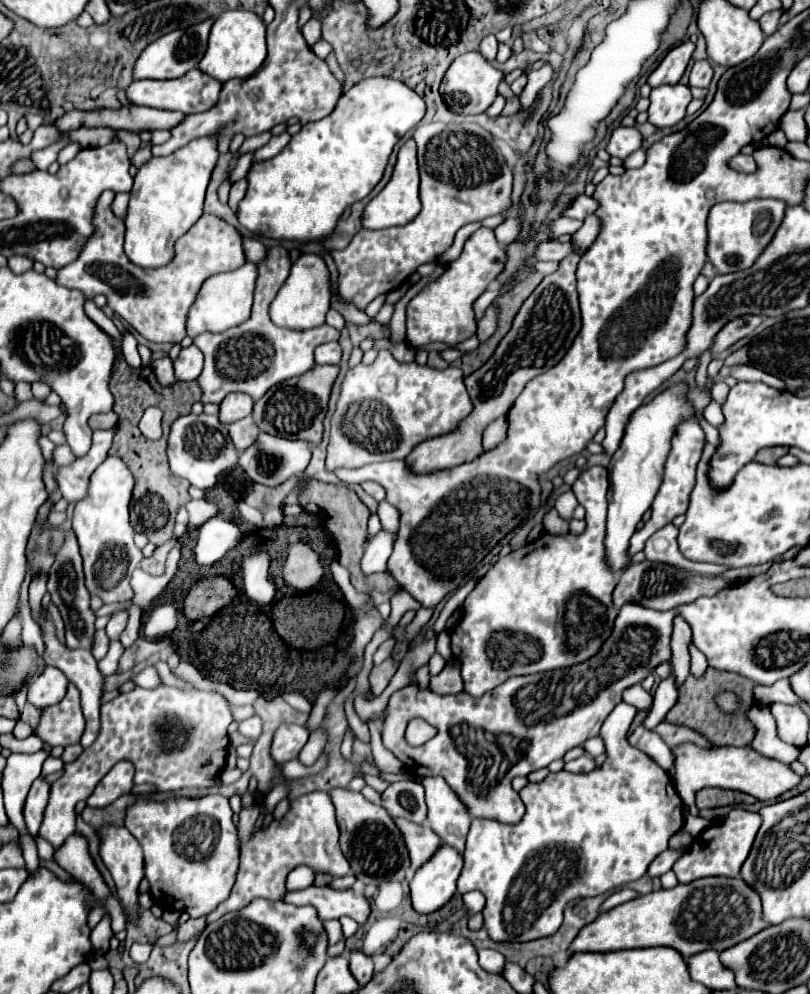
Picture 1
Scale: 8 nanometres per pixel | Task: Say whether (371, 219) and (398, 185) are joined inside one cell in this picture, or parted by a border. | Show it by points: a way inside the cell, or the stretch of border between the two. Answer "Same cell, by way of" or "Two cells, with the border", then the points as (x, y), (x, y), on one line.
Same cell, by way of (387, 219)

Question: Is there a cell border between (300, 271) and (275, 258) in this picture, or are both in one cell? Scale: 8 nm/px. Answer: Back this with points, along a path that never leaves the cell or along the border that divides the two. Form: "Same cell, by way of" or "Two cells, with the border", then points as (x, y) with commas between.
Two cells, with the border (293, 263), (286, 282), (282, 285), (276, 298), (270, 305), (269, 314), (271, 320), (278, 327), (293, 330), (313, 329), (325, 324)

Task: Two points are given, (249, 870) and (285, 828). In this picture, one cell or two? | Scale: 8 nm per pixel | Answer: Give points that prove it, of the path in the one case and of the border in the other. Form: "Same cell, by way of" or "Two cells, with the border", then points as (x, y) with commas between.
Same cell, by way of (266, 870)

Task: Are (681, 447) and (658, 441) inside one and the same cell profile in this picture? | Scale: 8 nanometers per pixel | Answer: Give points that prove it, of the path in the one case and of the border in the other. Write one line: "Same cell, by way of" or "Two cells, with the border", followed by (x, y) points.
Two cells, with the border (661, 483), (661, 476), (664, 474), (664, 463), (668, 458), (671, 440), (676, 432), (676, 427), (685, 418), (693, 417), (693, 410)

